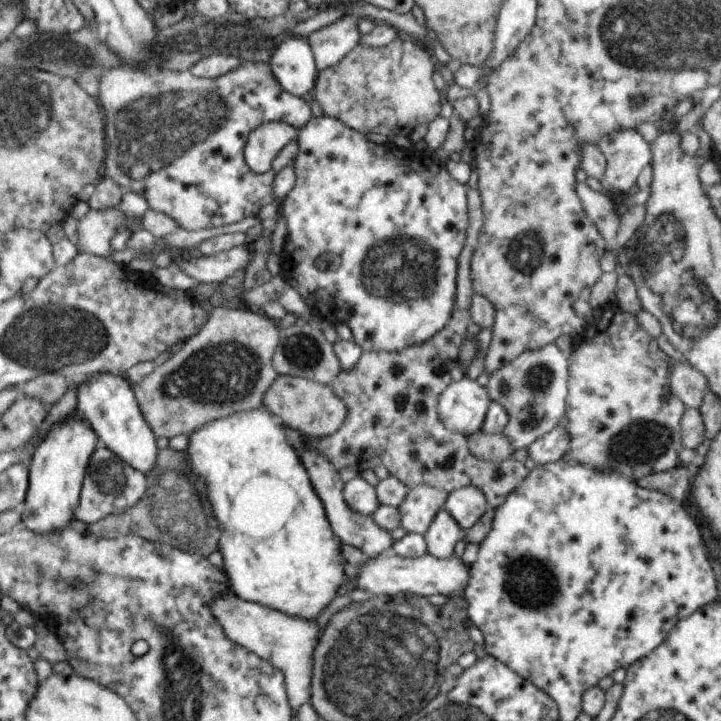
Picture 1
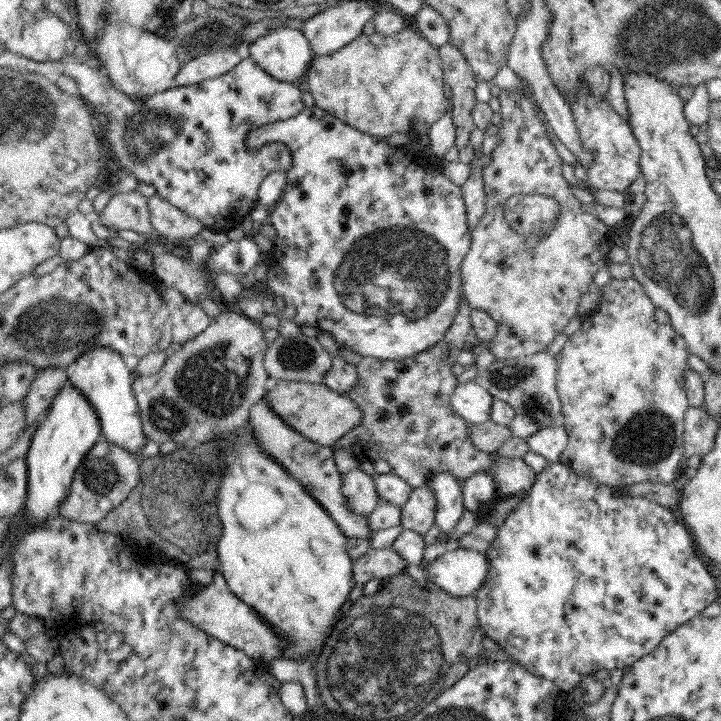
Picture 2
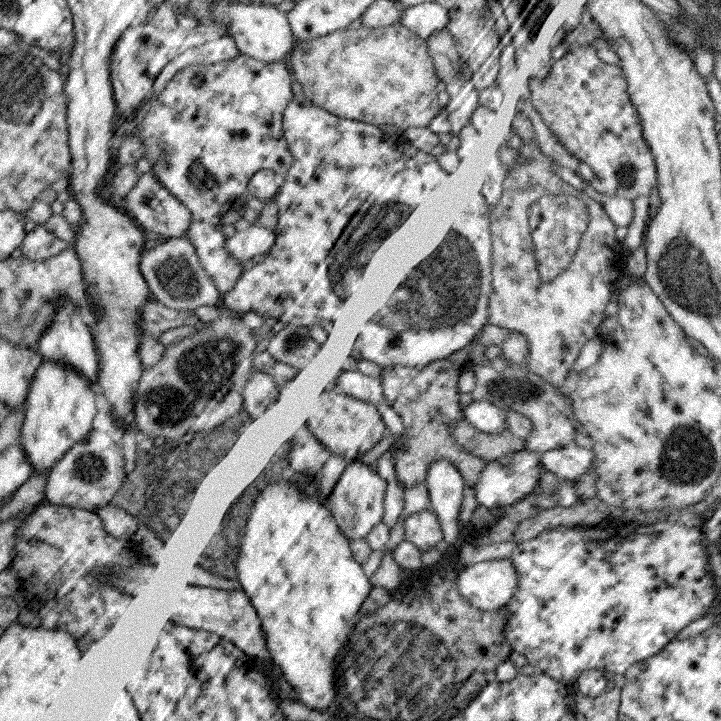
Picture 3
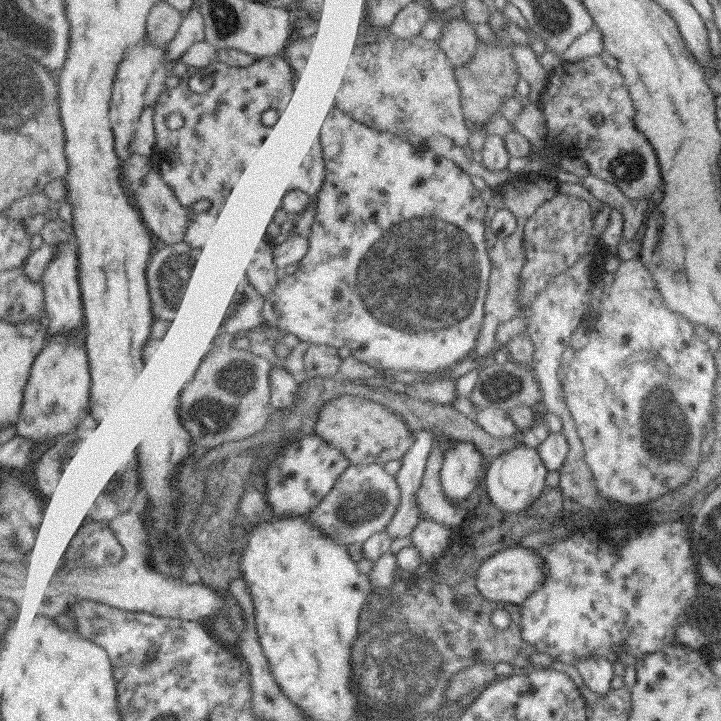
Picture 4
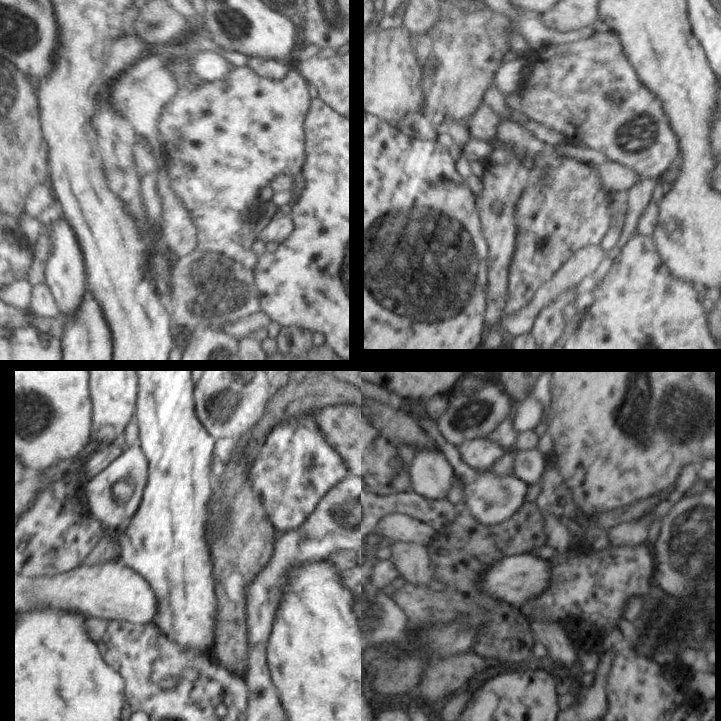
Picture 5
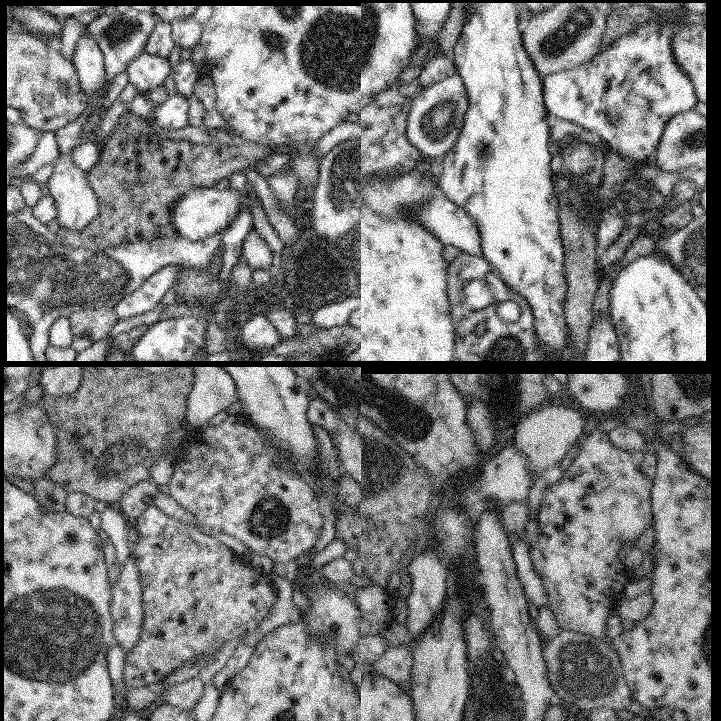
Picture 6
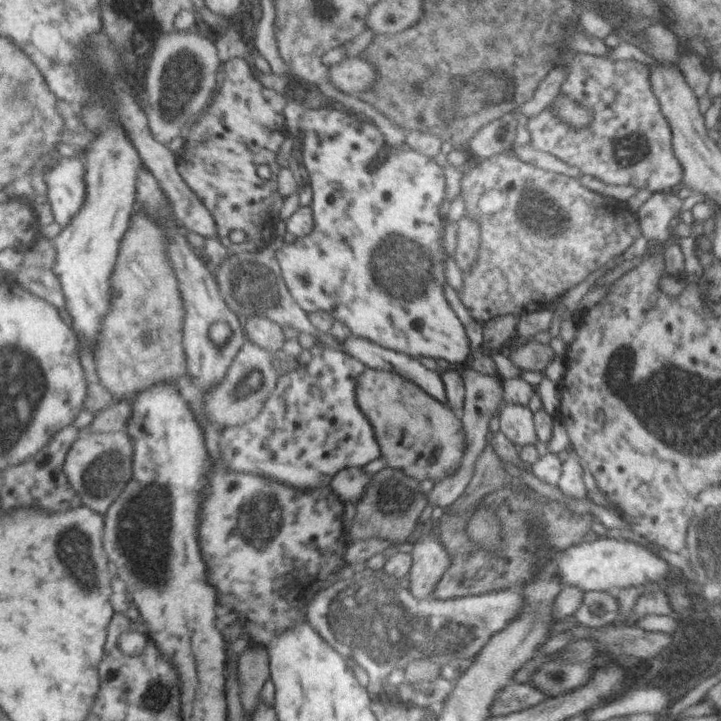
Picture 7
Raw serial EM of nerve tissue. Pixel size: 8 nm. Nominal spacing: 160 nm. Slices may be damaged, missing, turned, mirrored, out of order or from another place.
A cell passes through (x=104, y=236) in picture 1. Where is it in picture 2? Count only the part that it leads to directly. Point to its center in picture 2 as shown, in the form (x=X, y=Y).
(x=132, y=210)

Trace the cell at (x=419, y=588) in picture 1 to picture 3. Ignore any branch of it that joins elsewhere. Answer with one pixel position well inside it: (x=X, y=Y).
(x=492, y=584)

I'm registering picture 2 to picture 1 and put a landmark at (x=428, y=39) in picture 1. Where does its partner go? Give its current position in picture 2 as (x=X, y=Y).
(x=435, y=40)

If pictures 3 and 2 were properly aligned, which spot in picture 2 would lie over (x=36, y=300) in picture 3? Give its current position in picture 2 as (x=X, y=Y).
(x=68, y=306)

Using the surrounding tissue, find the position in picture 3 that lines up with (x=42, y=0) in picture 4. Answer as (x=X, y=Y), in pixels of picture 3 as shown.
(x=47, y=0)

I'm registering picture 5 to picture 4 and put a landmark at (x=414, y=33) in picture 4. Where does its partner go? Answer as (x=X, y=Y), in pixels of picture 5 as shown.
(x=390, y=19)

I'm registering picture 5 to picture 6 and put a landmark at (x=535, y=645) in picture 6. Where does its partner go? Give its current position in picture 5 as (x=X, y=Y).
(x=177, y=272)

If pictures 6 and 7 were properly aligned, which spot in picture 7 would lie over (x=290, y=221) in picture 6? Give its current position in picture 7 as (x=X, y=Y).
(x=667, y=579)

